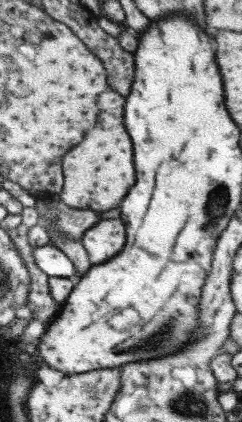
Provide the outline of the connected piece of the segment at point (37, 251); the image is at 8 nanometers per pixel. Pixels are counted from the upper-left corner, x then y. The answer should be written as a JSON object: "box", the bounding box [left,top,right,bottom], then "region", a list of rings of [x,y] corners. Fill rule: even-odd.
{"box":[30,243,75,278],"region":[[[51,243],[35,247],[30,256],[48,277],[75,278],[75,264],[57,246]]]}

